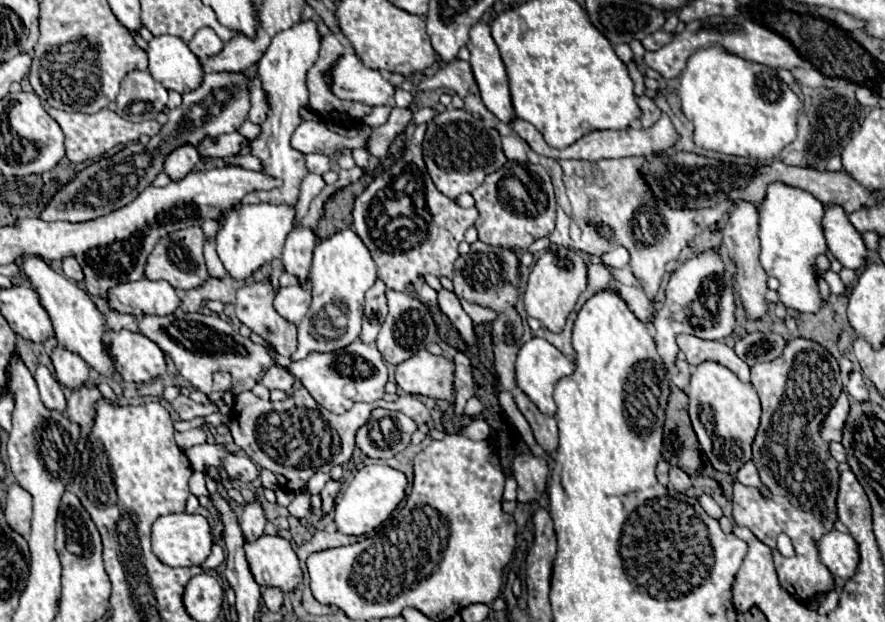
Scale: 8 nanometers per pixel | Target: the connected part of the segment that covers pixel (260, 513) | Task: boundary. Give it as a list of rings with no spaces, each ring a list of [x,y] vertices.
[[[258,499],[246,503],[244,513],[242,513],[242,517],[240,517],[240,527],[242,527],[242,531],[244,531],[244,537],[246,537],[248,541],[252,541],[252,539],[264,535],[266,523],[268,523],[268,519],[266,519],[266,513],[264,513],[262,503],[260,503]]]

